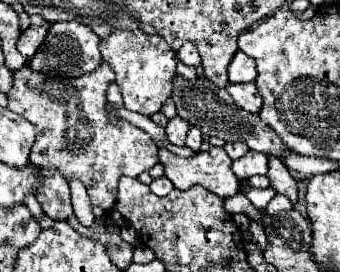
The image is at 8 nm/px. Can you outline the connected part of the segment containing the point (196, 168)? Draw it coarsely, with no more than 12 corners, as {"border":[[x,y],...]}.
{"border":[[223,147],[191,159],[161,149],[165,177],[219,197],[239,191]]}

